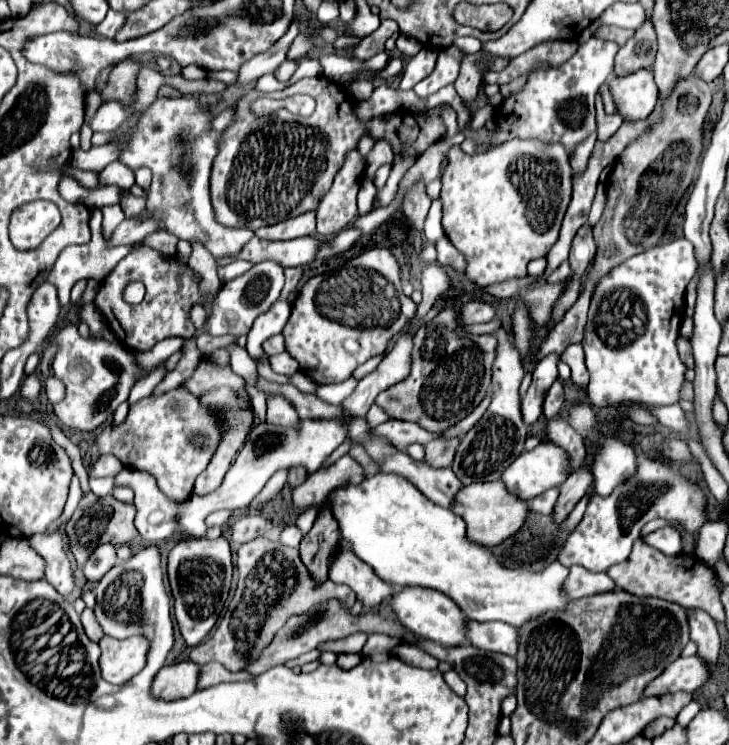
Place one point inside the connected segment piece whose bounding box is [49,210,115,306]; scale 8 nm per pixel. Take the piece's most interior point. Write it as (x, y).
(94, 260)

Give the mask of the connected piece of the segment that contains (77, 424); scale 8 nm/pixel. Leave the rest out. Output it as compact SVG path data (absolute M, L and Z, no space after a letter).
M75 324L63 326L53 336L53 342L57 344L57 354L51 364L53 374L61 378L67 388L65 400L53 404L53 412L67 428L89 432L103 426L117 406L127 400L133 384L149 374L137 364L135 356L125 346L103 338L83 338Z

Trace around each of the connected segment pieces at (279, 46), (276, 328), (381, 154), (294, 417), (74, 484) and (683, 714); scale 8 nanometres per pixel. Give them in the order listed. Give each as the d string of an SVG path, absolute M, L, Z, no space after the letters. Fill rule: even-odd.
M293 20L293 24L289 26L287 34L275 42L275 46L271 46L267 52L263 54L257 54L253 56L249 62L245 62L237 74L237 82L239 86L247 86L255 80L259 80L261 76L265 74L273 74L275 68L285 60L285 54L287 54L287 48L289 44L293 42L293 38L297 36L299 32L299 20Z
M277 300L265 314L261 314L255 322L251 332L247 334L247 352L253 358L253 362L263 362L267 360L267 354L263 350L263 342L275 334L281 334L283 326L289 320L289 312L291 312L291 304Z
M375 142L371 154L367 156L367 170L365 170L365 176L369 180L375 180L375 172L383 166L383 164L389 164L393 162L393 152L391 152L391 146L389 142Z
M271 394L271 396L267 396L267 418L265 418L265 422L275 424L275 426L297 428L301 418L299 418L295 406L287 398L283 398L279 394Z
M74 474L71 484L70 484L69 495L68 495L68 499L65 504L64 510L63 510L61 516L57 520L55 520L55 522L50 524L50 526L48 527L48 529L45 532L46 534L50 534L51 532L53 532L53 530L55 530L55 528L57 528L57 526L59 524L61 524L63 522L67 522L68 519L71 518L75 509L77 508L79 501L82 498L82 495L83 495L83 492L82 492L82 489L80 486L79 479Z
M695 700L689 702L689 704L679 712L679 716L677 716L677 724L685 728L685 726L691 722L691 718L695 718L695 714L699 714L699 712L701 712L701 704L695 702Z

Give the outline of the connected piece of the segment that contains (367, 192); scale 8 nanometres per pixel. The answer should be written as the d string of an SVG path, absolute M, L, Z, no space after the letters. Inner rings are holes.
M365 180L359 190L359 216L365 216L373 210L373 196L375 194L377 194L377 188L373 186L373 182Z

